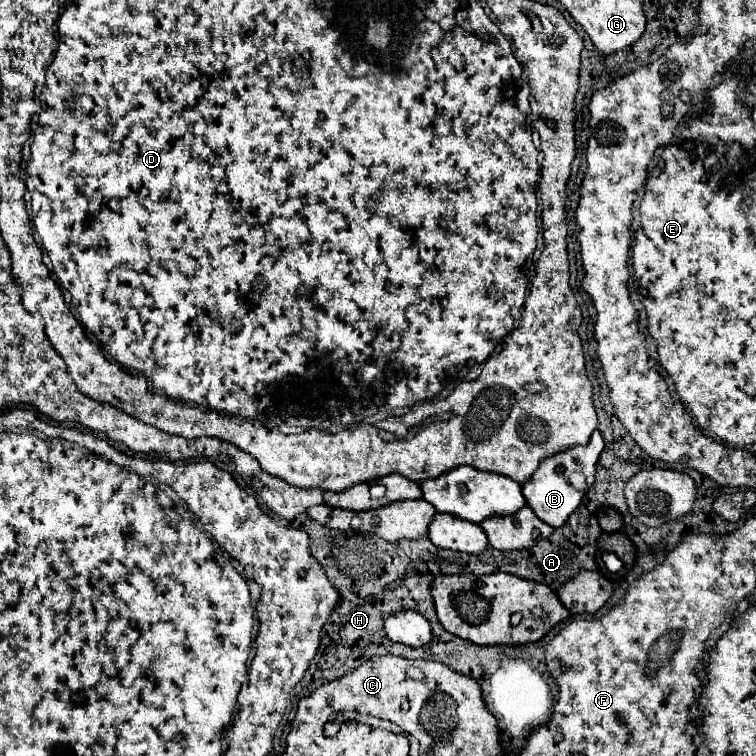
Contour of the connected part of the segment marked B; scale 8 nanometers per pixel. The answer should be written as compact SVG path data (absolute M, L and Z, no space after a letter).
M594 431L592 437L590 437L590 443L584 445L584 447L572 447L564 453L556 453L552 457L546 457L540 467L536 469L536 473L532 475L532 479L528 483L522 485L522 493L526 497L526 503L528 507L542 519L546 521L548 525L552 527L562 527L568 517L578 509L580 501L584 499L584 491L578 491L570 485L570 475L574 471L582 471L586 475L586 483L588 487L594 483L594 475L596 475L596 463L598 463L598 457L604 449L604 439L600 435L600 431Z

